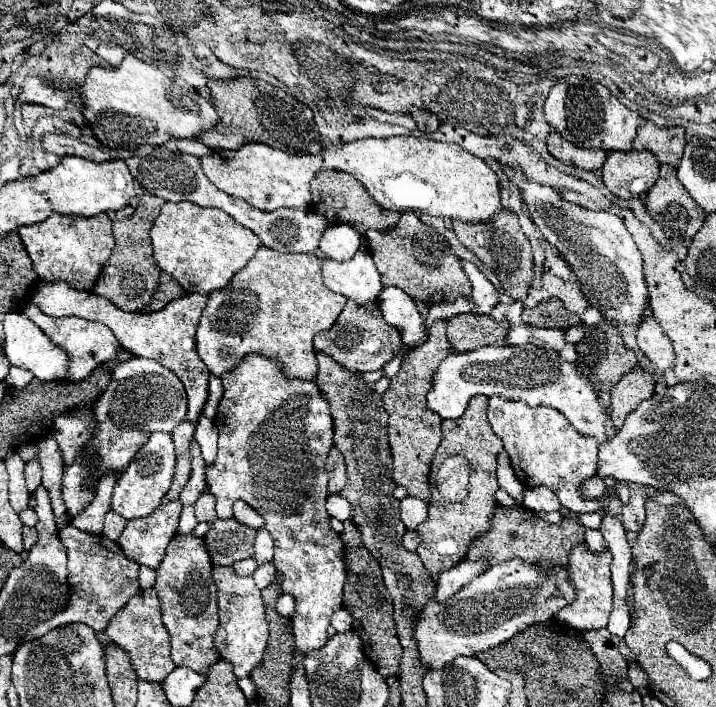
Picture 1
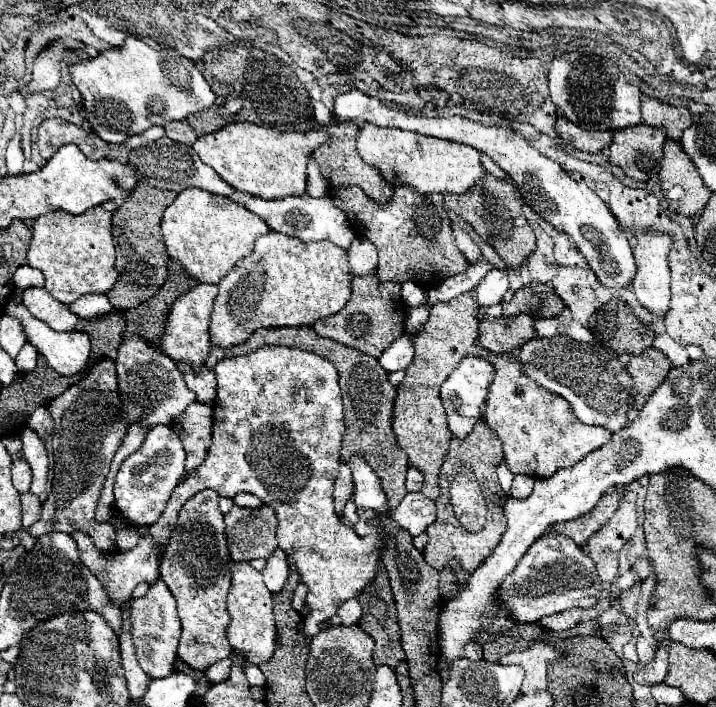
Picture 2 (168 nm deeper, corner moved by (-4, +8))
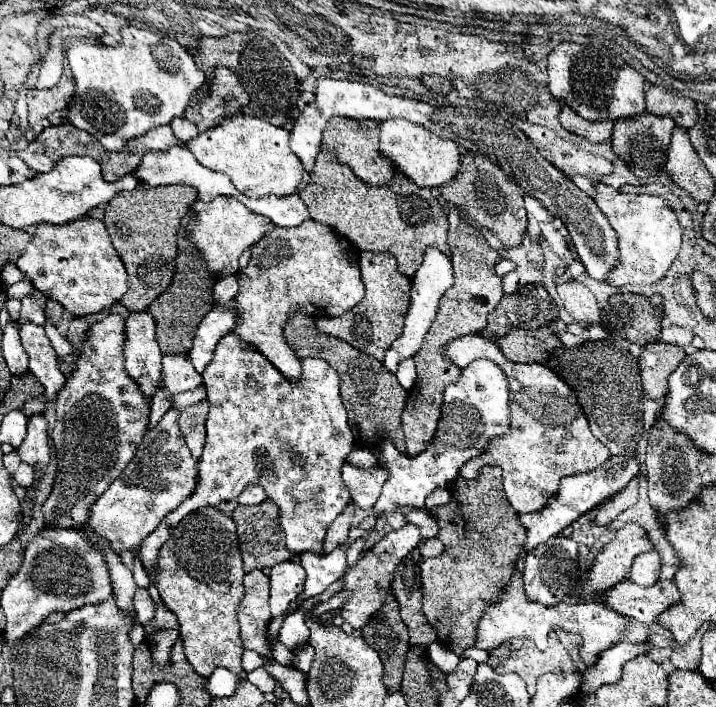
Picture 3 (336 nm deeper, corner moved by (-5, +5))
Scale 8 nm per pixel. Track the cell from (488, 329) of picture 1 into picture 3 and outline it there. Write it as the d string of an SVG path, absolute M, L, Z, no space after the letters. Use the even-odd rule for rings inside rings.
M541 326L539 330L523 330L513 328L507 336L497 340L501 352L513 362L543 362L551 350L559 348L559 338L551 332L549 326Z

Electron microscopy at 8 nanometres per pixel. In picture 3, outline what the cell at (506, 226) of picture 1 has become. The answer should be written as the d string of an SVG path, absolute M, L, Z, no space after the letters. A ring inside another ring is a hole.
M473 152L461 156L463 170L457 178L445 186L441 186L441 196L457 206L461 212L469 212L471 220L479 226L489 228L505 248L515 248L525 238L525 212L523 212L523 194L519 192L517 184L503 168L499 168L487 156Z

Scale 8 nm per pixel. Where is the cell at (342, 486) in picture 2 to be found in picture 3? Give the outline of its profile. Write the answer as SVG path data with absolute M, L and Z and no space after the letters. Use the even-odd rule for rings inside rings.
M349 502L345 506L345 510L337 516L337 520L329 526L327 530L327 536L325 536L325 554L329 554L335 546L343 544L347 540L347 534L349 534L349 528L353 524L353 514L355 514L355 506L353 502Z

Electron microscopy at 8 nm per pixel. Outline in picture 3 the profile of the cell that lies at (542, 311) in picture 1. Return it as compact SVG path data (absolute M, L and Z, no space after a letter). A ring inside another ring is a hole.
M523 286L511 296L501 298L499 306L489 314L487 328L481 332L481 336L505 336L511 330L509 326L535 330L557 318L559 308L543 286Z

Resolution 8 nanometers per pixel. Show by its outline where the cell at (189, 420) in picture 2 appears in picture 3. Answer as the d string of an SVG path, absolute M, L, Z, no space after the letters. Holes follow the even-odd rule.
M203 400L195 406L189 406L181 410L179 414L179 426L183 432L183 438L191 450L191 456L195 460L201 458L203 446L205 446L205 418L209 414L209 402Z

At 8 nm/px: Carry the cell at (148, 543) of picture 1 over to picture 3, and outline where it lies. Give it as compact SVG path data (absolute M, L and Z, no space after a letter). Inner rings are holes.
M159 602L155 606L153 620L145 626L145 642L151 648L153 662L159 666L169 664L171 648L177 640L179 640L177 616L165 606L165 602Z

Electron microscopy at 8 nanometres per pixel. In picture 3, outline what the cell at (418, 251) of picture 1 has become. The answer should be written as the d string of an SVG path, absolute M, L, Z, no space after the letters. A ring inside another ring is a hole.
M321 150L317 156L317 162L315 162L315 168L313 168L311 182L299 192L299 196L309 206L311 218L315 222L335 228L339 234L343 234L347 240L351 240L361 250L373 250L375 254L377 252L393 254L397 258L397 270L401 270L401 274L405 274L407 278L411 278L413 272L417 272L417 266L421 266L421 258L423 258L427 246L435 246L437 250L445 252L445 256L449 256L447 218L445 218L443 208L431 196L429 188L413 186L413 182L399 172L395 172L393 180L385 186L369 186L363 180L359 180L347 164L337 162L331 154L325 154Z

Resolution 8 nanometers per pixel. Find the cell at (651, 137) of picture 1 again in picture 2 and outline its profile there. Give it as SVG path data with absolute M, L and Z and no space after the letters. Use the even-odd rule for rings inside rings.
M644 97L642 123L650 127L664 127L670 139L680 141L682 131L692 125L692 113L688 111L688 107L676 107L676 105L668 105L652 97Z

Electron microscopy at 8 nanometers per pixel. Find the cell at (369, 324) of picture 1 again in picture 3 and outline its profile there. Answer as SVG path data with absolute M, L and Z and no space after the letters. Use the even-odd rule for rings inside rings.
M363 252L361 260L361 278L365 284L365 296L363 300L351 308L349 312L335 316L335 318L319 318L317 330L335 336L339 340L345 340L347 344L355 346L357 350L377 358L383 362L385 352L389 346L397 340L397 336L403 330L407 306L409 306L409 292L411 292L411 280L397 272L397 262L391 254L373 254Z

